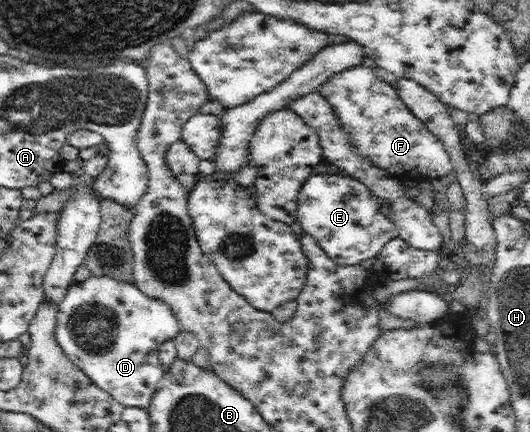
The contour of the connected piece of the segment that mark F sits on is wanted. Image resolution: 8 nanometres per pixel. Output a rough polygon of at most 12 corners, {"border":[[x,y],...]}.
{"border":[[359,65],[318,91],[353,148],[417,186],[454,173],[394,85]]}

